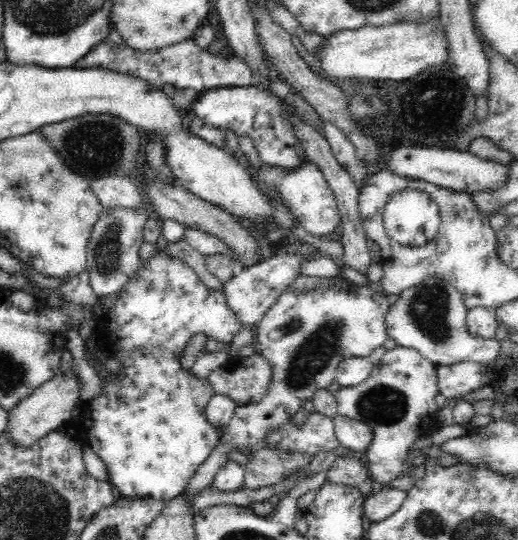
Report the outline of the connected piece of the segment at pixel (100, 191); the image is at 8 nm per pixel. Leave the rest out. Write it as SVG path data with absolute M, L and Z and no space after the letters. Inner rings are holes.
M116 174L95 179L89 186L96 194L102 212L114 208L137 210L143 205L144 197L130 178Z

